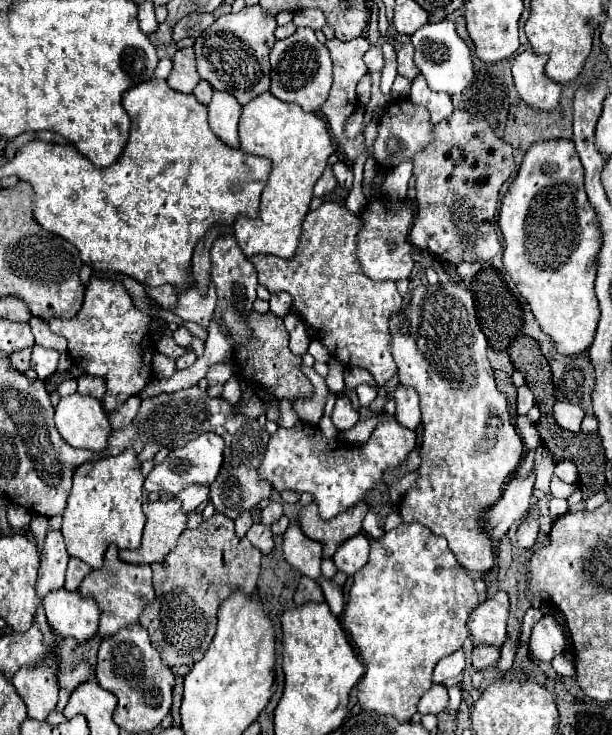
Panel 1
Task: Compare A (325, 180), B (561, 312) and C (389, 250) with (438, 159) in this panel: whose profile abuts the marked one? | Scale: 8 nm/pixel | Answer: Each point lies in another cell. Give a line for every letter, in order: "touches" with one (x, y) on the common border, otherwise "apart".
A: apart
B: touches (497, 227)
C: touches (409, 231)

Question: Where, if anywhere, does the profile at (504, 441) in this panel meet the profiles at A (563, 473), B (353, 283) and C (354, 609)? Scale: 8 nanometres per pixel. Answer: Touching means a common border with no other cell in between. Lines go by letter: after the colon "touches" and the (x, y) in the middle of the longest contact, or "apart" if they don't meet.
A: apart
B: touches (390, 339)
C: touches (446, 543)

